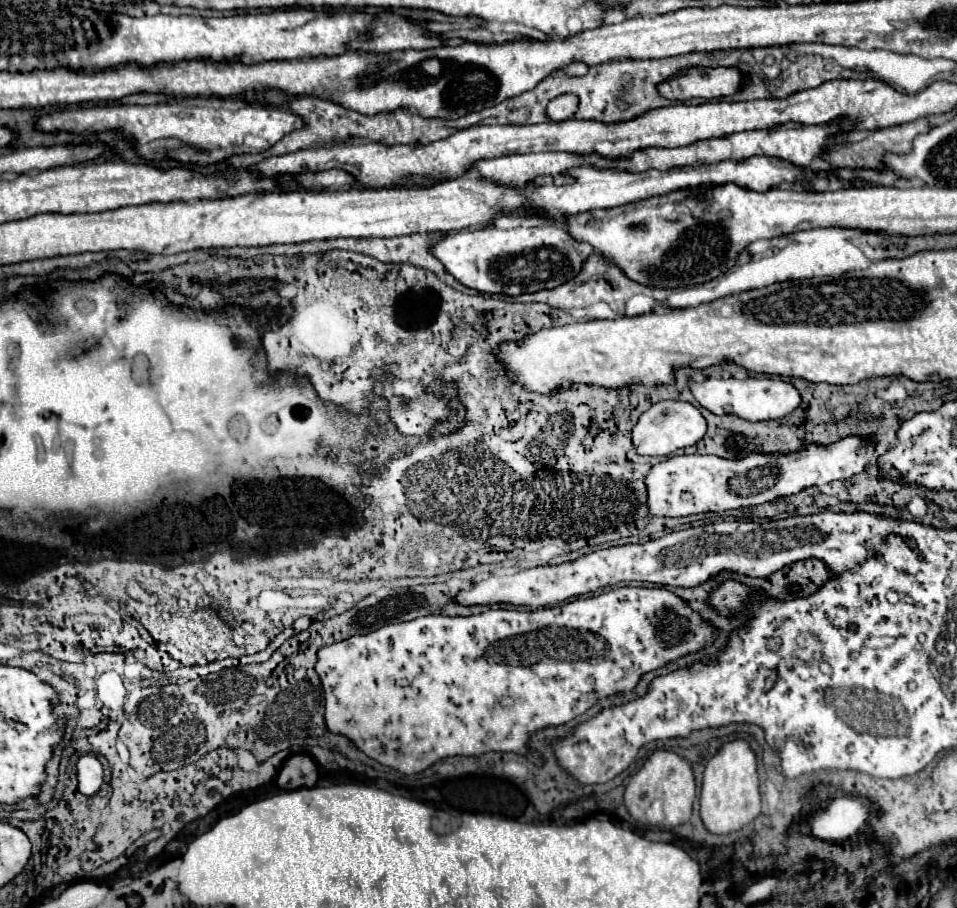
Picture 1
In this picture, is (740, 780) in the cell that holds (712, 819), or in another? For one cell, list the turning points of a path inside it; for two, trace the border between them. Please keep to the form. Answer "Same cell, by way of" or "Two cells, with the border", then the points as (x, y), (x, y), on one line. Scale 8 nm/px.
Same cell, by way of (731, 803)

